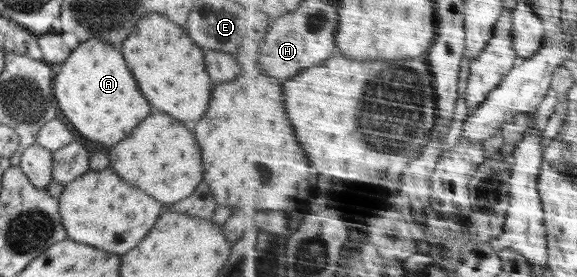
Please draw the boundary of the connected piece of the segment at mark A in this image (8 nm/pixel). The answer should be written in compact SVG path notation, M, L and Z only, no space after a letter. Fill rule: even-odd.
M98 38L81 42L60 66L59 74L54 76L53 95L67 122L75 127L78 139L99 142L109 149L149 116L151 106L141 96L121 52L108 42Z

